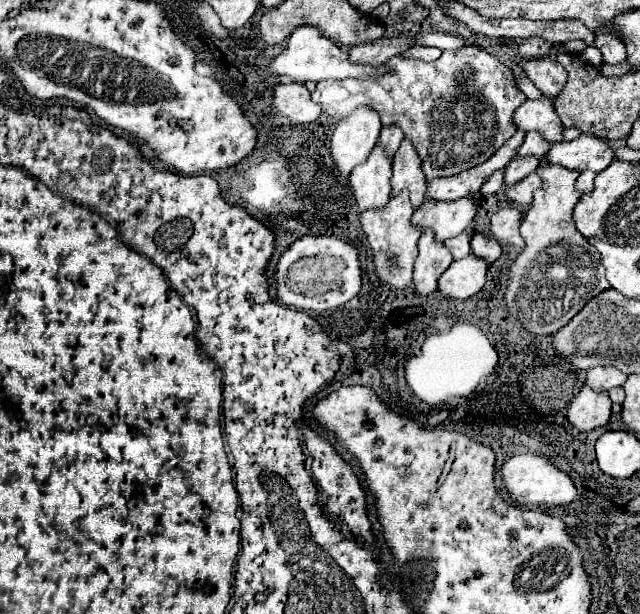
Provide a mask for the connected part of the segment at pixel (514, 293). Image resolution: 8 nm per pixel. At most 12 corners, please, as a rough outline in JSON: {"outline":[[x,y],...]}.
{"outline":[[539,160],[505,304],[549,336],[611,286],[573,220],[579,172]]}

